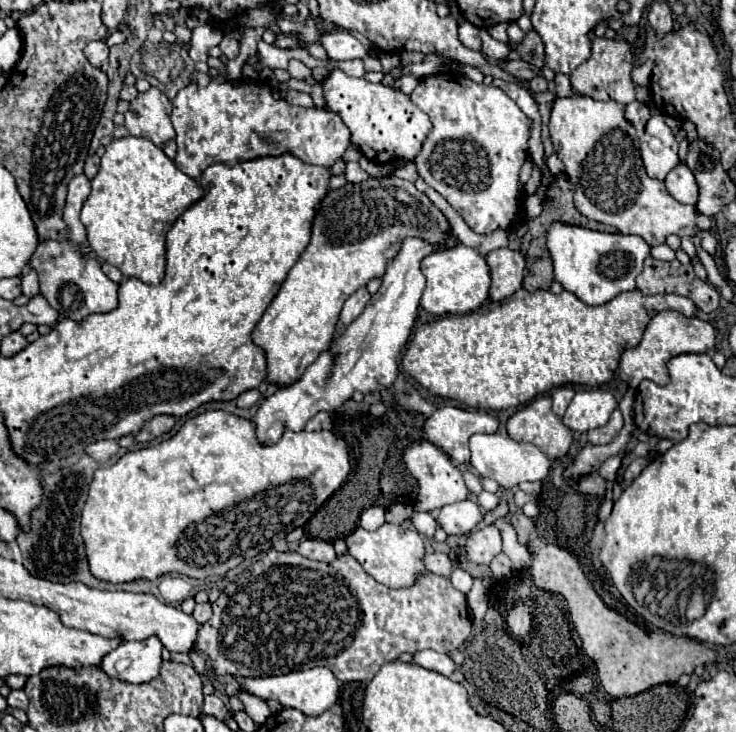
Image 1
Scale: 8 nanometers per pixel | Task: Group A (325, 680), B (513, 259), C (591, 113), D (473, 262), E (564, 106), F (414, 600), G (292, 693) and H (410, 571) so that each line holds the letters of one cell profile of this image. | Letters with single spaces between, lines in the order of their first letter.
A G
B
C E
D
F
H

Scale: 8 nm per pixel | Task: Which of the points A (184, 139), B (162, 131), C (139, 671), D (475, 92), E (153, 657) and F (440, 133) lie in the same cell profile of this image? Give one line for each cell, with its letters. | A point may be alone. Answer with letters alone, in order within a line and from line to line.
A
B
C E
D F

